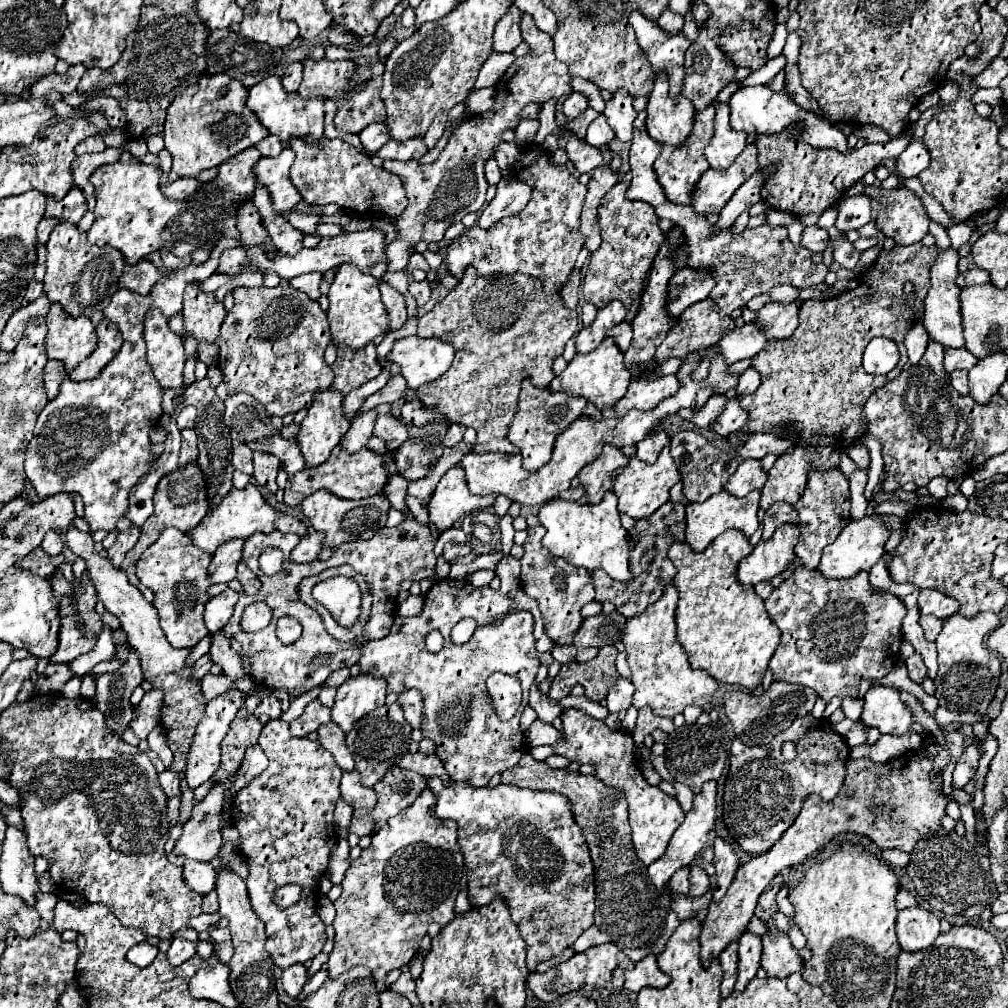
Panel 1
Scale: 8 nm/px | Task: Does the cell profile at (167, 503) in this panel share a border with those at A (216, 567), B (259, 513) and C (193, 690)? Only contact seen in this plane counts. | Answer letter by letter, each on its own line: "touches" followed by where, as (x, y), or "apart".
A: apart
B: touches (200, 521)
C: touches (136, 587)

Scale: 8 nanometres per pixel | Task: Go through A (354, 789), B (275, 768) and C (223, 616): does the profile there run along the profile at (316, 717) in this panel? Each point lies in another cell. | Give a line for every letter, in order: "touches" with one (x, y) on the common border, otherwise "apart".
A: apart
B: touches (292, 735)
C: apart

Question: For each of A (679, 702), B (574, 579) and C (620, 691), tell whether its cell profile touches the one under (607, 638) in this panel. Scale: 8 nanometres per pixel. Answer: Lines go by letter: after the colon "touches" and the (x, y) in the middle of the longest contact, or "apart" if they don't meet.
A: touches (624, 629)
B: touches (577, 630)
C: apart

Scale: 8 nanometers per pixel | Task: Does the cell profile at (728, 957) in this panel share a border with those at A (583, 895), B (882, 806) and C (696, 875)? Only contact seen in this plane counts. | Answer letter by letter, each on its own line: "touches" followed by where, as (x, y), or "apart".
A: apart
B: touches (726, 947)
C: apart

